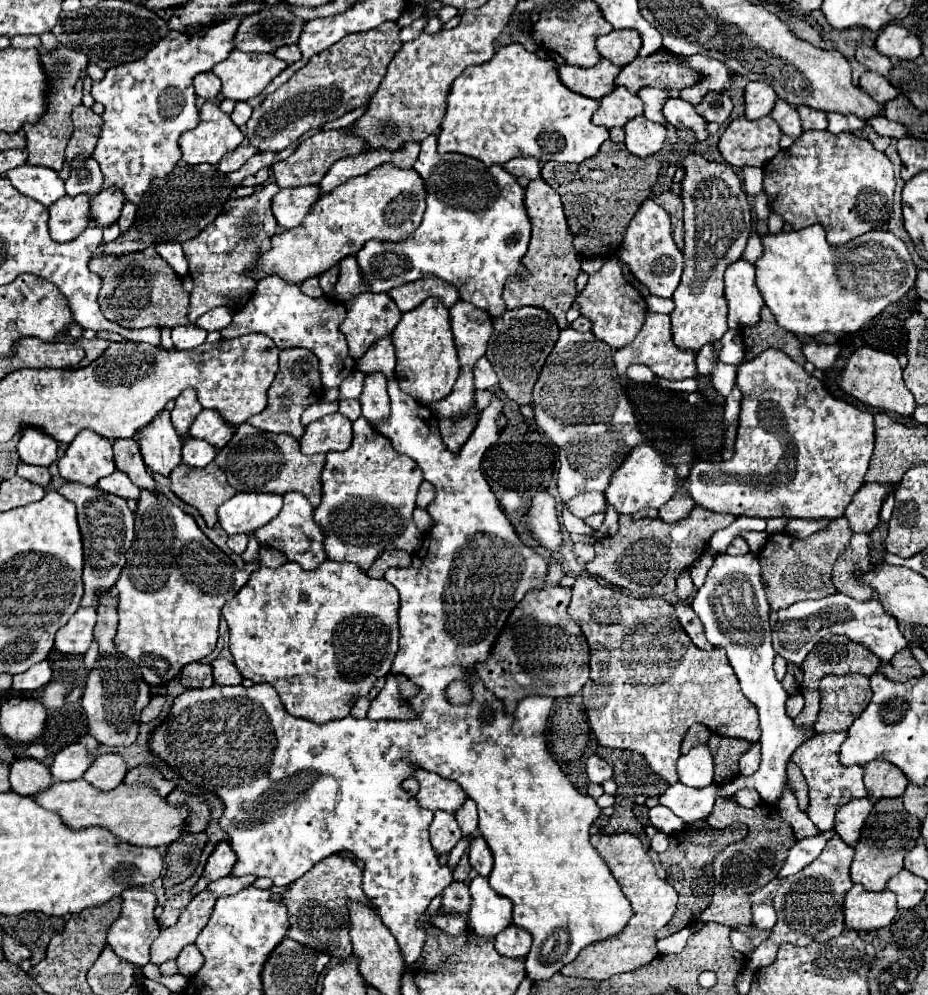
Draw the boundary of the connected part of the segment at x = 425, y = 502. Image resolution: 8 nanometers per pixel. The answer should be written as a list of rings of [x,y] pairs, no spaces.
[[[423,482],[423,484],[421,484],[421,488],[419,488],[417,506],[419,506],[419,508],[427,508],[427,506],[429,506],[429,502],[431,502],[433,498],[435,498],[435,488],[433,488],[433,484]]]

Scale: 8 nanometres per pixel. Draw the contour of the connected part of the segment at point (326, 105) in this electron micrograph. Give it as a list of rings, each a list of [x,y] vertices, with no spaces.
[[[389,20],[373,30],[353,32],[329,46],[325,52],[313,56],[301,70],[297,70],[281,88],[269,94],[265,102],[253,110],[249,122],[245,124],[245,136],[249,144],[259,152],[281,152],[305,132],[337,120],[359,106],[367,106],[371,96],[377,92],[391,58],[403,46],[399,30],[399,24]]]

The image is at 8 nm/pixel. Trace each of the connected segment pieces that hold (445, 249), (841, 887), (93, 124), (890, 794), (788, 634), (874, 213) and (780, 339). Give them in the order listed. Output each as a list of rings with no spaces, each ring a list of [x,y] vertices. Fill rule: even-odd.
[[[435,136],[421,142],[413,170],[427,186],[423,222],[403,242],[371,240],[357,252],[361,278],[369,284],[369,292],[389,292],[423,276],[437,276],[453,284],[461,300],[471,302],[491,318],[501,318],[505,312],[501,294],[507,280],[529,276],[529,270],[521,264],[531,234],[523,206],[525,190],[501,166],[487,168],[469,156],[439,154]]]
[[[835,834],[817,860],[805,866],[801,872],[787,878],[773,878],[769,884],[757,888],[749,894],[751,904],[771,902],[777,912],[777,924],[771,928],[767,940],[763,940],[755,952],[749,956],[749,970],[757,972],[773,964],[781,944],[809,946],[811,942],[827,942],[845,930],[843,924],[843,902],[845,894],[851,890],[853,882],[849,878],[849,866],[853,862],[855,850]]]
[[[83,104],[73,108],[71,118],[73,118],[75,130],[73,130],[73,136],[71,136],[71,140],[67,144],[67,150],[65,150],[67,162],[73,160],[79,154],[91,156],[95,146],[97,146],[101,128],[103,128],[103,118],[97,116],[91,108],[85,108]]]
[[[873,760],[863,766],[865,768],[865,788],[873,800],[879,798],[897,798],[905,792],[909,780],[905,774],[883,760]]]
[[[831,594],[821,600],[805,600],[789,606],[787,610],[777,610],[771,612],[771,636],[773,636],[773,648],[779,656],[783,656],[789,664],[787,676],[783,678],[783,688],[789,694],[797,694],[797,684],[801,682],[801,668],[799,664],[805,660],[809,650],[823,638],[825,634],[845,634],[853,642],[863,644],[869,648],[877,658],[879,666],[891,662],[891,658],[907,646],[907,640],[901,638],[901,632],[897,628],[897,622],[883,610],[879,600],[869,600],[869,602],[857,602],[845,594]]]
[[[805,130],[789,148],[779,150],[763,166],[763,174],[769,208],[793,230],[821,224],[827,232],[827,242],[833,246],[843,246],[869,230],[879,230],[891,218],[893,164],[869,140],[855,134],[835,136],[827,130]]]
[[[767,306],[761,310],[761,320],[755,326],[745,326],[741,330],[743,344],[745,344],[745,358],[739,362],[739,366],[757,354],[761,354],[765,348],[775,348],[785,352],[789,358],[793,358],[797,364],[805,364],[805,356],[801,350],[801,342],[797,336],[789,336],[783,328],[777,328],[777,322],[773,320],[773,314]]]

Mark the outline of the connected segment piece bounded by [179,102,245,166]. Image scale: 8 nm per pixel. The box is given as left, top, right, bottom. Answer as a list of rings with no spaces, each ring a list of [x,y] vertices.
[[[205,102],[199,110],[197,128],[179,138],[183,162],[187,164],[217,164],[225,152],[235,150],[243,142],[243,132],[231,122],[229,114],[221,112],[217,104]]]

